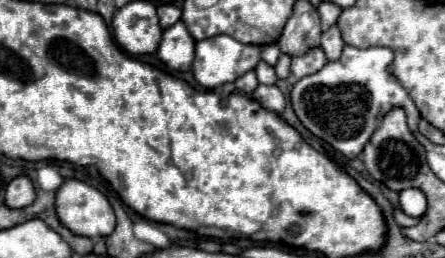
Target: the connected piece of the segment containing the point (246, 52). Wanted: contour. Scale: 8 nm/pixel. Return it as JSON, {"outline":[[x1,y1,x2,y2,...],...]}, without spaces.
{"outline":[[215,35,195,43,193,75,205,89,215,89,255,69,259,59,259,45,245,45,229,35]]}

